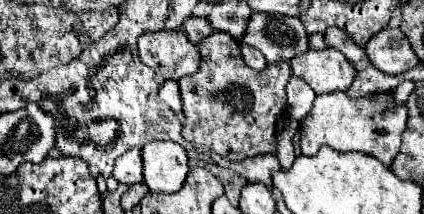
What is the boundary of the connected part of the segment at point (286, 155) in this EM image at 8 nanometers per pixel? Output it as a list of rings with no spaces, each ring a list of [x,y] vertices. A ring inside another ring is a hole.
[[[290,118],[290,124],[285,124],[280,140],[278,140],[278,162],[280,162],[280,170],[288,170],[294,162],[294,148],[292,148],[292,136],[299,130],[299,122]]]

